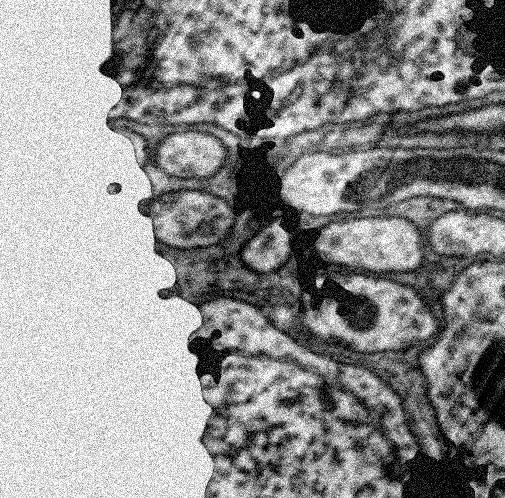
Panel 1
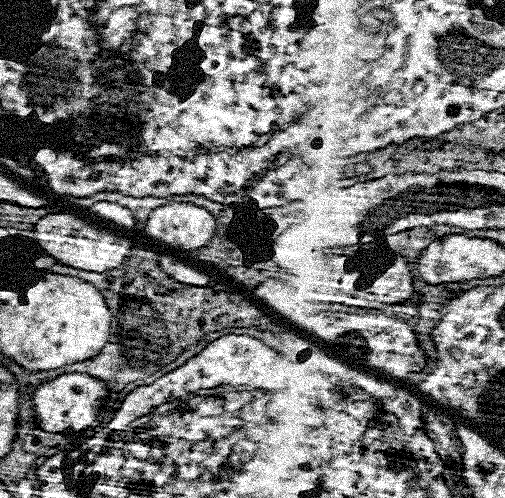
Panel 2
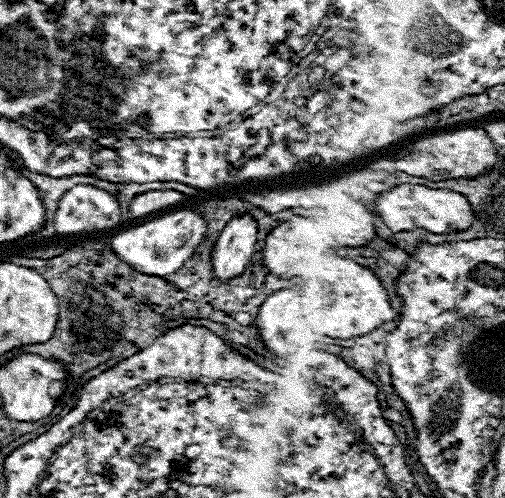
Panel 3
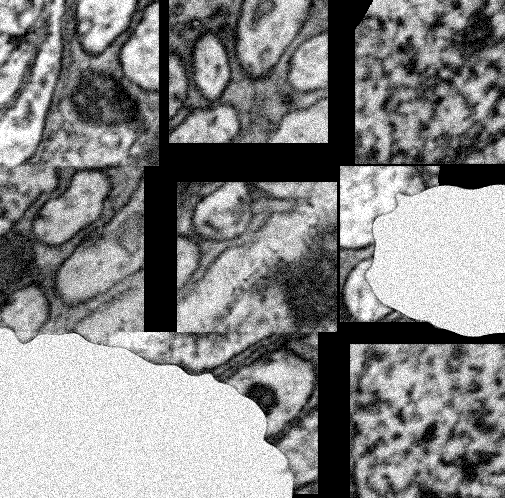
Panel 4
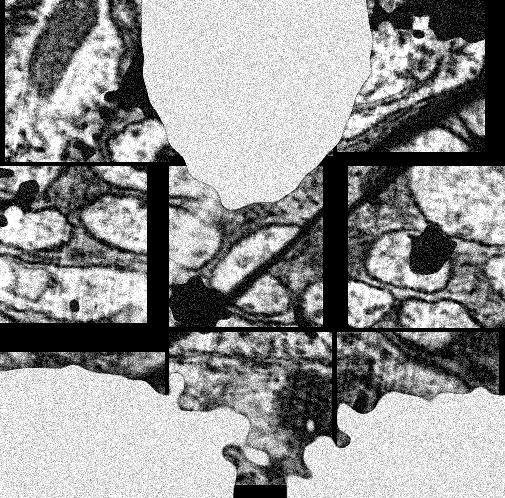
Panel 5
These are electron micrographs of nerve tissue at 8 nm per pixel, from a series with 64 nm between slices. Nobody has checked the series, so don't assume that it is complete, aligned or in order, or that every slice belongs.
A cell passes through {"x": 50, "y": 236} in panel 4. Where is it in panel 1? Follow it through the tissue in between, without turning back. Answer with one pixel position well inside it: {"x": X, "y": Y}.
{"x": 454, "y": 234}

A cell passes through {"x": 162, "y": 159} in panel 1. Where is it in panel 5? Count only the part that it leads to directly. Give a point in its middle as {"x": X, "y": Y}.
{"x": 260, "y": 293}

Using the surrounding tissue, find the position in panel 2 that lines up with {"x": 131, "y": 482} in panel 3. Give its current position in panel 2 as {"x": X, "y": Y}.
{"x": 168, "y": 493}

